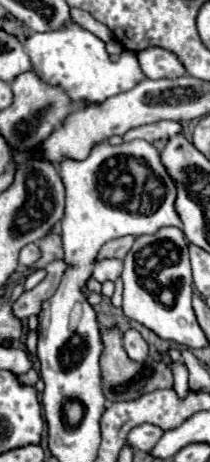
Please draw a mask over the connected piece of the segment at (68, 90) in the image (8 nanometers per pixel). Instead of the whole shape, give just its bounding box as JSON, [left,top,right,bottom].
[24,21,144,107]

